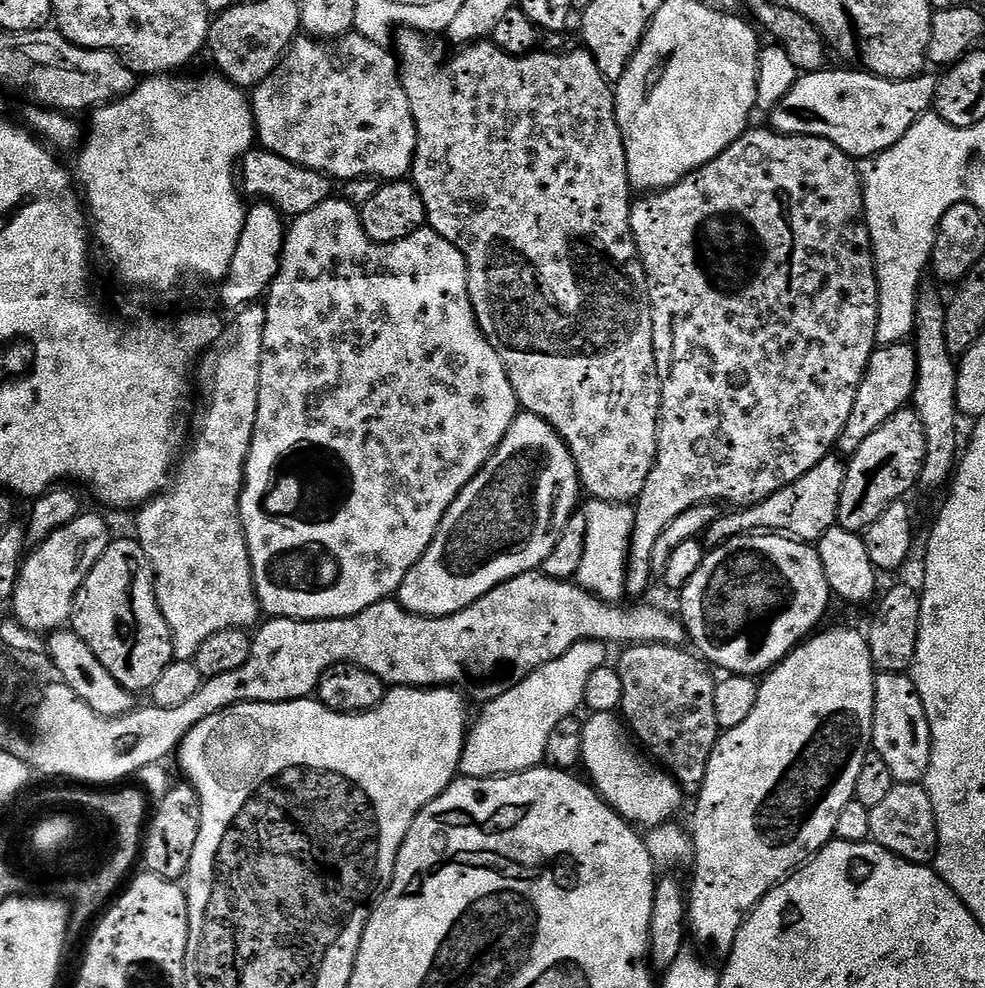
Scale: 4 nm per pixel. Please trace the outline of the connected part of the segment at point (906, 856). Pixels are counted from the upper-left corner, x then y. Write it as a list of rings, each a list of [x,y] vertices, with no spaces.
[[[923,783],[895,784],[890,790],[890,795],[879,806],[868,809],[870,814],[870,837],[875,843],[880,844],[894,855],[915,864],[931,865],[936,859],[936,848],[940,845],[938,838],[938,822],[934,814],[934,802],[930,802],[930,794],[924,789]]]

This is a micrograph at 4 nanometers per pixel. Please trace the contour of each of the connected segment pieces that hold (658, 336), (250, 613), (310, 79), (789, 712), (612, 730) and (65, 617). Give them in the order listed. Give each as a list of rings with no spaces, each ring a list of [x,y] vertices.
[[[753,127],[744,133],[743,136],[732,143],[718,158],[714,158],[706,166],[702,166],[696,172],[692,172],[686,178],[682,178],[672,188],[653,191],[645,195],[644,200],[637,199],[632,206],[630,224],[632,226],[632,237],[636,240],[636,250],[640,261],[644,264],[644,272],[648,276],[648,287],[650,288],[650,302],[652,303],[652,321],[654,322],[654,350],[656,351],[656,365],[660,375],[662,386],[662,406],[660,407],[660,429],[658,430],[658,454],[654,470],[650,470],[650,478],[642,490],[639,500],[635,501],[636,521],[634,522],[634,534],[632,535],[632,548],[628,551],[628,577],[624,583],[627,595],[640,596],[652,584],[652,555],[658,538],[662,538],[662,530],[678,518],[678,514],[686,514],[686,510],[696,507],[697,504],[717,503],[716,500],[730,502],[732,506],[747,506],[757,504],[770,494],[774,494],[780,488],[790,486],[790,482],[798,482],[802,474],[810,474],[822,458],[826,458],[839,445],[842,430],[846,430],[846,422],[850,422],[850,412],[854,410],[854,398],[858,398],[858,386],[862,386],[862,378],[866,374],[866,366],[878,347],[876,343],[876,327],[878,326],[878,314],[880,313],[880,287],[876,277],[876,253],[872,251],[872,239],[868,224],[864,220],[864,181],[861,169],[857,161],[847,156],[834,142],[826,138],[814,138],[813,136],[781,136],[780,133],[772,131],[771,127]]]
[[[264,306],[239,309],[226,339],[215,350],[207,353],[209,356],[204,362],[204,380],[208,383],[208,405],[200,420],[200,433],[188,457],[179,461],[174,472],[174,483],[143,505],[139,509],[140,517],[136,520],[134,536],[146,550],[152,568],[156,571],[156,601],[172,631],[172,655],[178,660],[196,657],[198,646],[202,646],[210,634],[218,634],[227,628],[252,630],[262,620],[248,543],[244,537],[244,524],[240,521],[240,495],[244,489],[244,467],[258,418],[260,363],[264,353],[267,314],[268,309]]]
[[[353,30],[347,36],[337,36],[334,40],[318,40],[307,34],[296,37],[295,42],[288,48],[288,53],[280,59],[280,65],[257,86],[250,96],[254,132],[258,137],[258,144],[265,152],[273,152],[298,166],[306,166],[315,172],[322,172],[336,182],[374,176],[381,182],[403,180],[411,173],[412,163],[416,157],[416,123],[410,110],[410,102],[406,98],[406,90],[400,81],[400,70],[395,55],[385,45],[376,44],[370,38],[361,36]]]
[[[832,628],[829,632],[820,630],[811,638],[794,649],[790,655],[771,672],[759,681],[760,693],[758,702],[754,702],[754,710],[742,726],[727,729],[714,746],[714,754],[710,754],[710,766],[706,766],[706,782],[695,797],[696,817],[692,820],[690,835],[694,845],[694,865],[696,877],[690,880],[690,899],[688,901],[688,918],[690,932],[705,948],[705,953],[713,952],[720,958],[727,957],[734,946],[734,938],[740,927],[744,925],[748,915],[762,902],[764,895],[771,888],[787,880],[793,872],[808,863],[816,853],[822,851],[827,844],[832,843],[836,835],[838,818],[842,818],[842,810],[850,801],[856,798],[858,774],[862,770],[862,762],[866,762],[872,747],[872,727],[874,726],[874,686],[878,675],[872,664],[872,655],[868,645],[867,635],[856,628]]]
[[[593,712],[587,718],[589,720],[583,721],[582,768],[588,771],[587,779],[592,787],[619,816],[633,825],[645,824],[645,829],[651,830],[669,823],[675,817],[672,815],[679,810],[680,803],[686,800],[676,779],[650,763],[649,757],[638,747],[631,731],[616,712]]]
[[[85,511],[78,518],[74,518],[74,522],[62,526],[62,530],[56,530],[50,538],[41,541],[33,553],[31,551],[25,555],[24,565],[20,567],[20,577],[10,605],[11,611],[16,611],[13,612],[15,620],[22,626],[26,626],[26,630],[31,632],[51,634],[61,631],[71,621],[72,611],[76,608],[76,595],[80,593],[80,587],[86,582],[90,570],[94,570],[98,558],[106,554],[113,539],[114,533],[108,529],[107,522],[96,512]]]

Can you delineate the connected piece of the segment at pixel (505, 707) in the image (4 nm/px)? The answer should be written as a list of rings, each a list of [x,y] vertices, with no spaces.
[[[583,640],[574,646],[570,646],[570,650],[566,650],[566,654],[562,654],[562,658],[554,658],[554,662],[546,662],[546,666],[542,666],[538,670],[534,670],[528,675],[525,680],[520,680],[512,688],[507,688],[500,696],[495,696],[494,699],[487,701],[483,705],[484,713],[480,716],[480,721],[471,725],[470,731],[464,742],[464,749],[462,750],[462,758],[460,759],[459,775],[467,778],[473,776],[479,780],[490,776],[507,776],[513,772],[524,772],[527,768],[535,768],[545,763],[544,755],[546,754],[546,742],[550,738],[550,734],[554,730],[554,726],[558,726],[558,722],[562,722],[562,718],[567,716],[577,715],[581,711],[584,703],[584,695],[586,694],[586,682],[590,682],[590,676],[594,674],[594,670],[605,667],[609,663],[608,651],[609,645],[602,640]]]

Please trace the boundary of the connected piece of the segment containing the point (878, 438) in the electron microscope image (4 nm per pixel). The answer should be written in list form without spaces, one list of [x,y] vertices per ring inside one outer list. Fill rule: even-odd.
[[[911,407],[903,408],[890,418],[847,461],[848,474],[842,488],[838,510],[839,527],[863,533],[894,502],[905,499],[908,491],[920,483],[922,462],[926,458],[926,430],[922,418]]]

